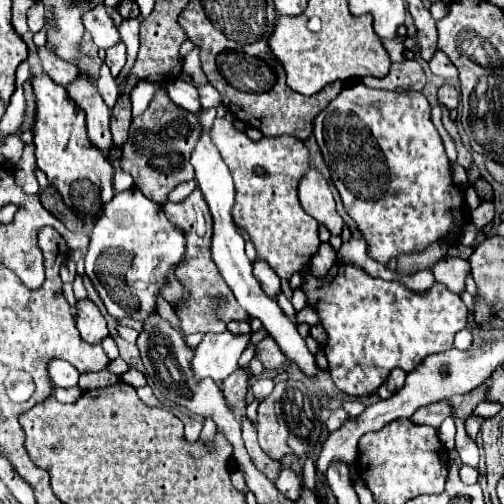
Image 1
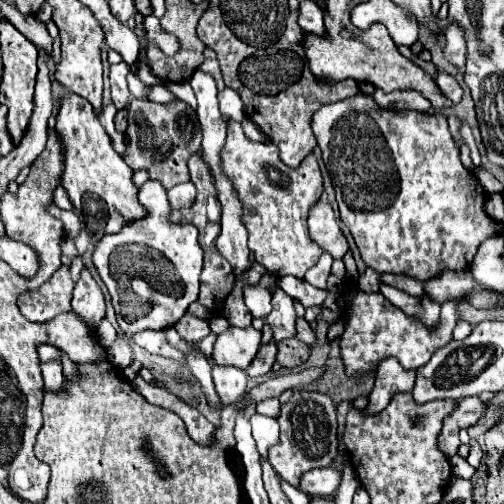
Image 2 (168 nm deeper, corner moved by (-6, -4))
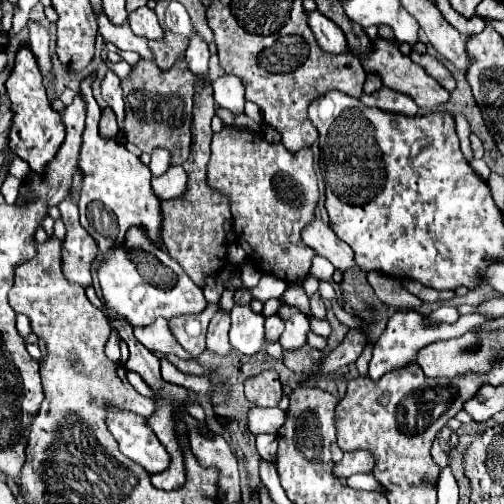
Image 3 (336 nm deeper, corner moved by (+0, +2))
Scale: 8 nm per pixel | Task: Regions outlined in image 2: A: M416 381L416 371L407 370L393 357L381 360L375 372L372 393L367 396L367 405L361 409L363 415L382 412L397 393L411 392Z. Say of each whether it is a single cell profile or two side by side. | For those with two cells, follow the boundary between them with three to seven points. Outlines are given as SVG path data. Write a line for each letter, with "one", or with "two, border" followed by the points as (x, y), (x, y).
A: one

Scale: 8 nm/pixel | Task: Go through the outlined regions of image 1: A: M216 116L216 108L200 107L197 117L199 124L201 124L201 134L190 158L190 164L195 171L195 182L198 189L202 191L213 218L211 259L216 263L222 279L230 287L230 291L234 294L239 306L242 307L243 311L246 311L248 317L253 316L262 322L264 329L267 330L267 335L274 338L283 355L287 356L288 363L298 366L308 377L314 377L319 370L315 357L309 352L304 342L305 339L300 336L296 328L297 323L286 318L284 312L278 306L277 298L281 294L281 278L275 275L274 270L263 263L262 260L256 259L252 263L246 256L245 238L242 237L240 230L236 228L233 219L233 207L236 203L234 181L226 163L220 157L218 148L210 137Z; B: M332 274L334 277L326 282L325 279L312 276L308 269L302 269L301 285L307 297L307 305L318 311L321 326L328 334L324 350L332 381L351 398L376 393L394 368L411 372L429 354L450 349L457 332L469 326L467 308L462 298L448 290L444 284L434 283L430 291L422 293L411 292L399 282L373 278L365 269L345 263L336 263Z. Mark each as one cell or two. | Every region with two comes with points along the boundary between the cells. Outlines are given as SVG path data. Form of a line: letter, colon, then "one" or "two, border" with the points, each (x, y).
A: two, border (253, 263), (253, 276), (259, 283), (259, 286), (268, 297), (276, 301)
B: one

